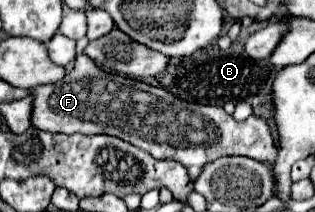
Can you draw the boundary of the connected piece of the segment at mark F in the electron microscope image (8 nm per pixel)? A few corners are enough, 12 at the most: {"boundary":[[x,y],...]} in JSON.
{"boundary":[[104,72],[32,90],[34,128],[108,134],[190,182],[220,156],[276,162],[266,120]]}

